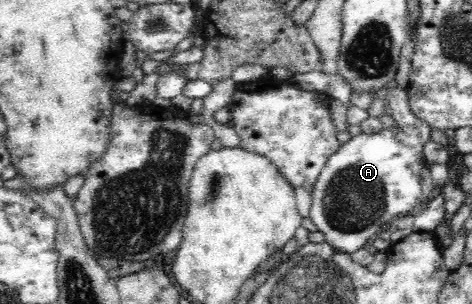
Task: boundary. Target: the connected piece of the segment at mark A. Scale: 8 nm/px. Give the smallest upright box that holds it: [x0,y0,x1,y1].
[309,87,432,253]

